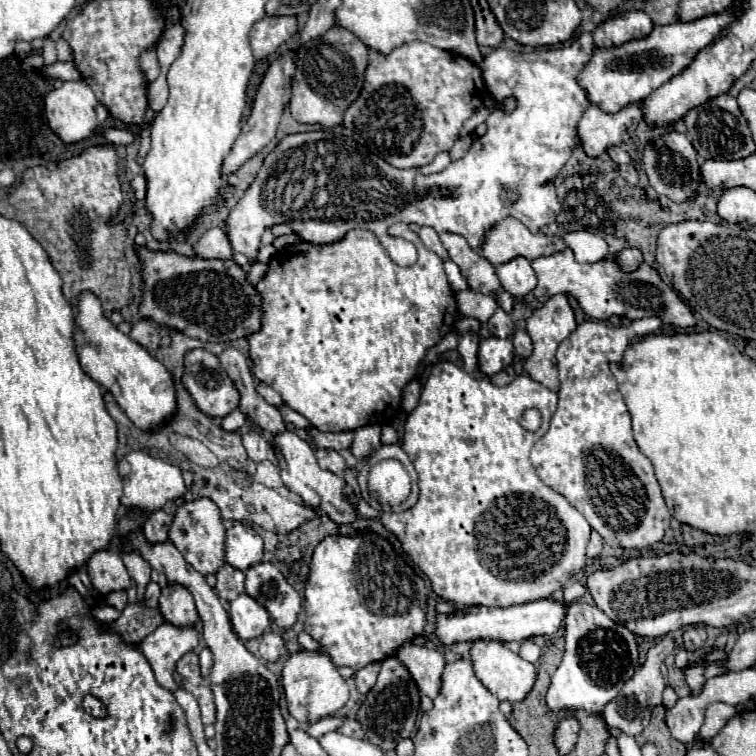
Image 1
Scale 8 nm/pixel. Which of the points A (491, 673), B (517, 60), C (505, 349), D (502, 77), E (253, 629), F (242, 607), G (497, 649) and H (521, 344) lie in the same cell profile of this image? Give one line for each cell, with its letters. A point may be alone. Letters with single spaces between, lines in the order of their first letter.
A G
B D
C
E F
H

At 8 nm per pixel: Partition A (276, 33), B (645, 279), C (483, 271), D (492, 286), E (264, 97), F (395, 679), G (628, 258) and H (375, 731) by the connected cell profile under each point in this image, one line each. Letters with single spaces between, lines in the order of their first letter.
A
B
C D
E
F H
G

